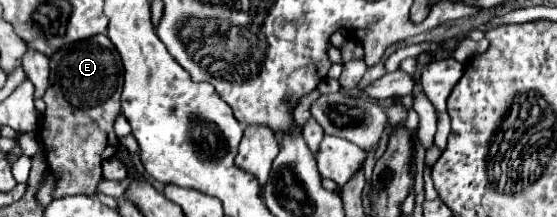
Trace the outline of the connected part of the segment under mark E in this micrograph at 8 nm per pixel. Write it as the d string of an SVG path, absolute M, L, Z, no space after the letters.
M96 34L92 38L72 42L62 46L54 56L50 56L50 86L46 88L42 100L46 102L46 112L42 114L42 126L40 126L40 138L44 144L48 168L56 176L56 186L52 192L52 198L64 198L68 194L94 194L94 188L98 180L102 178L100 164L106 158L112 158L120 142L112 130L114 116L120 114L120 92L122 92L122 80L124 80L124 68L118 56L116 46L110 42L106 34Z

